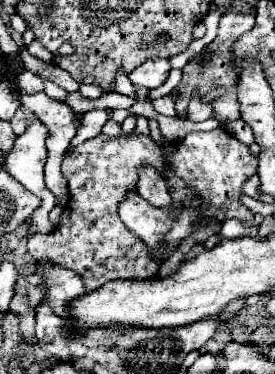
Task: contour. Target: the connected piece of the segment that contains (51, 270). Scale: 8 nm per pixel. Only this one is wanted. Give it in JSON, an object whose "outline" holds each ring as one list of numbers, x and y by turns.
{"outline":[[47,264,43,268,43,284,47,284,45,300,49,300,53,312,57,312,63,318,71,318,71,302,87,294,83,278,73,270,59,268,57,264]]}

